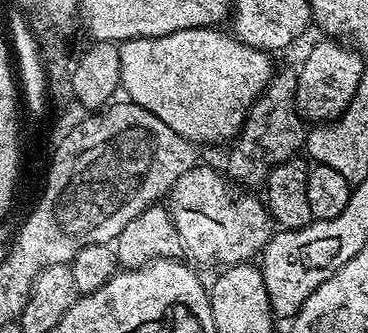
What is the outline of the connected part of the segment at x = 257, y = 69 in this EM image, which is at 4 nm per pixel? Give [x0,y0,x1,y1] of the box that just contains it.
[119,27,276,143]

